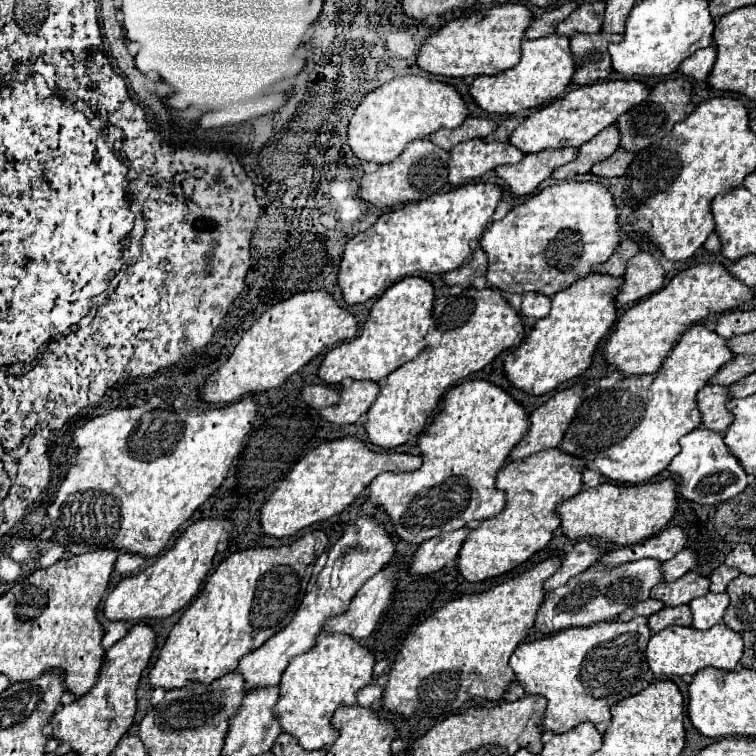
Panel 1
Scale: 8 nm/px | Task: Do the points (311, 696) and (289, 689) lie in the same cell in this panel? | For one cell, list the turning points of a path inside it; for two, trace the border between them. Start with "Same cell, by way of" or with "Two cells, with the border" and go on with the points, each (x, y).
Same cell, by way of (300, 694)

